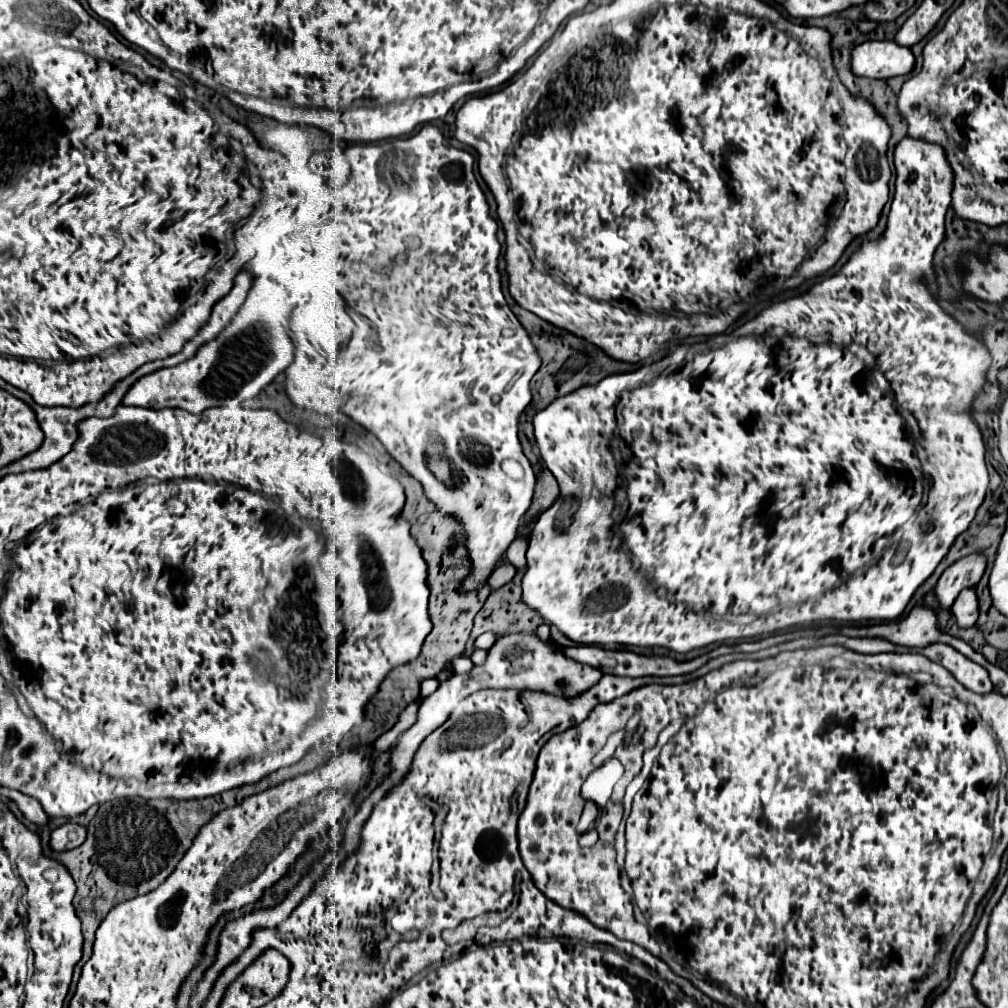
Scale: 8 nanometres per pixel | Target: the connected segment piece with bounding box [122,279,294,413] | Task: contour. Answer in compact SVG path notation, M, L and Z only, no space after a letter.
M254 281L244 305L240 307L240 311L236 313L236 317L230 321L230 325L212 341L204 343L196 355L176 367L168 367L168 369L158 369L154 373L148 373L144 377L140 377L122 397L122 405L134 405L134 407L150 407L150 409L164 409L164 407L178 407L184 409L188 413L202 413L208 407L216 407L216 405L224 405L226 399L252 399L256 397L278 373L282 373L290 361L292 361L292 351L294 347L290 345L290 337L286 337L286 325L282 325L282 321L286 321L290 309L294 305L290 305L290 301L286 301L286 289L276 289L274 281Z

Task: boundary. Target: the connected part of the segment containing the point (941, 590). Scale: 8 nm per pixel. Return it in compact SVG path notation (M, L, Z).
M968 555L950 565L936 583L934 595L942 609L950 609L962 589L974 587L986 569L984 555Z

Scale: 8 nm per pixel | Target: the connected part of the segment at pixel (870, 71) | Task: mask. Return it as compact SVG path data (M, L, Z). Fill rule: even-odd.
M864 41L858 47L854 47L850 55L850 69L856 77L866 79L888 79L896 75L906 75L914 67L914 55L908 47L900 47L894 41Z

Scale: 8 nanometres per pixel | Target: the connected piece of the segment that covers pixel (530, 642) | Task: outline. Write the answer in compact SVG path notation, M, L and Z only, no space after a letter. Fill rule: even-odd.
M516 633L516 635L506 635L500 637L496 641L496 645L488 651L488 659L484 661L484 665L474 667L470 673L464 675L452 675L448 681L440 683L440 687L426 699L422 699L422 705L418 709L418 719L416 723L406 729L398 741L396 747L390 753L390 773L384 777L384 781L372 789L372 793L358 805L358 811L354 813L352 821L364 821L376 801L376 797L382 791L382 785L386 787L394 787L398 781L402 781L402 777L406 775L412 755L416 753L418 745L428 737L430 731L438 729L452 713L452 709L468 695L480 691L480 689L514 689L514 691L542 691L542 693L550 693L556 697L578 697L584 691L588 691L590 687L594 687L598 683L598 679L602 677L602 673L598 673L598 669L590 669L588 665L578 665L576 661L570 661L562 655L558 655L554 649L558 645L544 645L536 633Z

